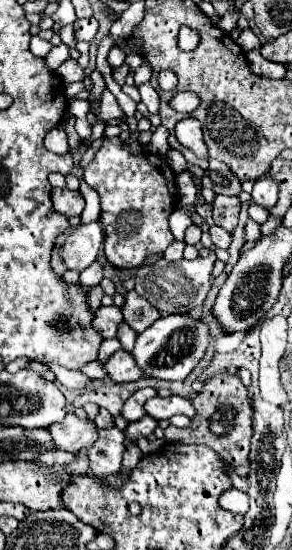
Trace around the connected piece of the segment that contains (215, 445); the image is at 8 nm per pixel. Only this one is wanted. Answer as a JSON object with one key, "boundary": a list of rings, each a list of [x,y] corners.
{"boundary":[[[229,372],[213,376],[205,384],[203,392],[199,392],[193,398],[193,406],[197,414],[191,420],[191,426],[189,428],[169,426],[165,430],[165,440],[179,444],[205,444],[235,468],[247,464],[251,440],[251,404],[247,400],[247,388],[241,384],[239,376]]]}

